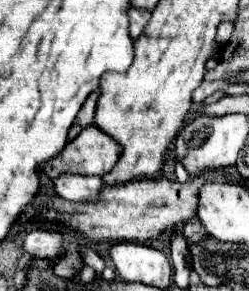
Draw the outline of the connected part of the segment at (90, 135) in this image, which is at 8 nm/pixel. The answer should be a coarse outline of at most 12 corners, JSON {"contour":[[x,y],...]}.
{"contour":[[91,125],[43,171],[101,177],[123,147]]}

